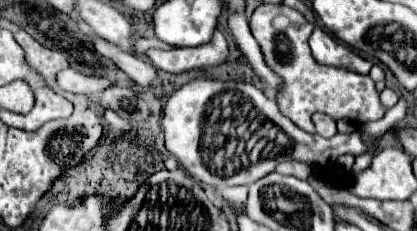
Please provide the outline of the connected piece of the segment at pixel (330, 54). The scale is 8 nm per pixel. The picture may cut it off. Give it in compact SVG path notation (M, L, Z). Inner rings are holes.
M315 26L313 30L309 38L309 46L313 50L315 60L325 66L337 66L357 74L369 74L373 66L371 60L359 56L357 52L353 52L349 46L345 46L343 42L339 42L337 38L333 38L329 32L325 32L319 26Z

